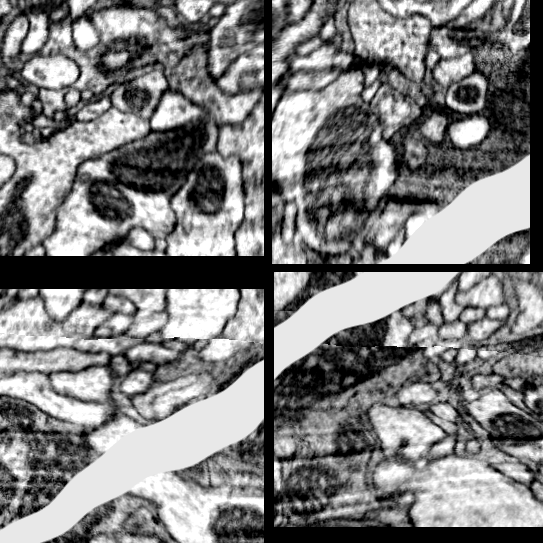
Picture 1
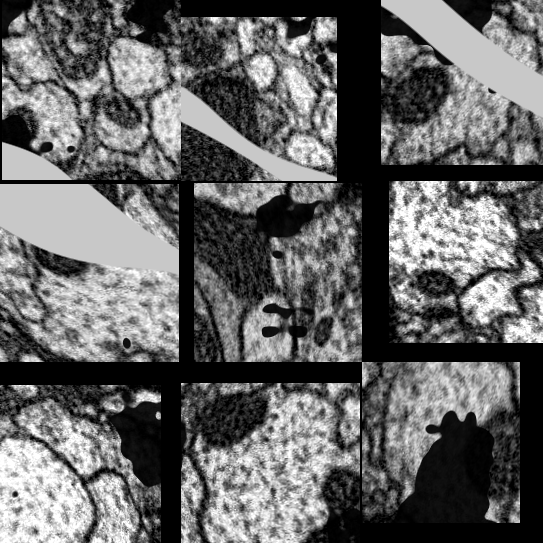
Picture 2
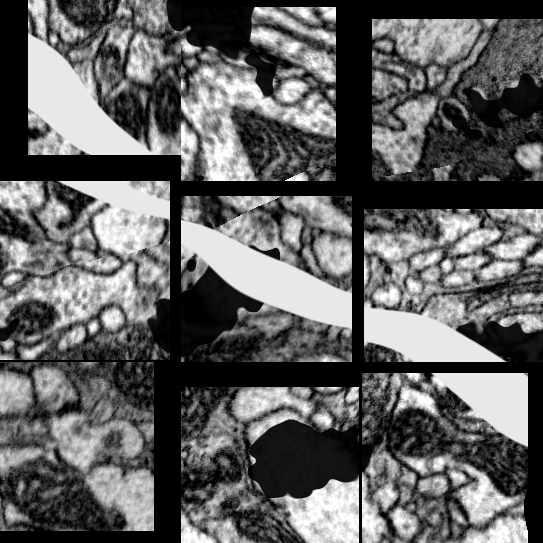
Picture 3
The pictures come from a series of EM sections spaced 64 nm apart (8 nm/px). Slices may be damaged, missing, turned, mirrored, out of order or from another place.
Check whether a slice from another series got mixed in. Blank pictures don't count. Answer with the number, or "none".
2

